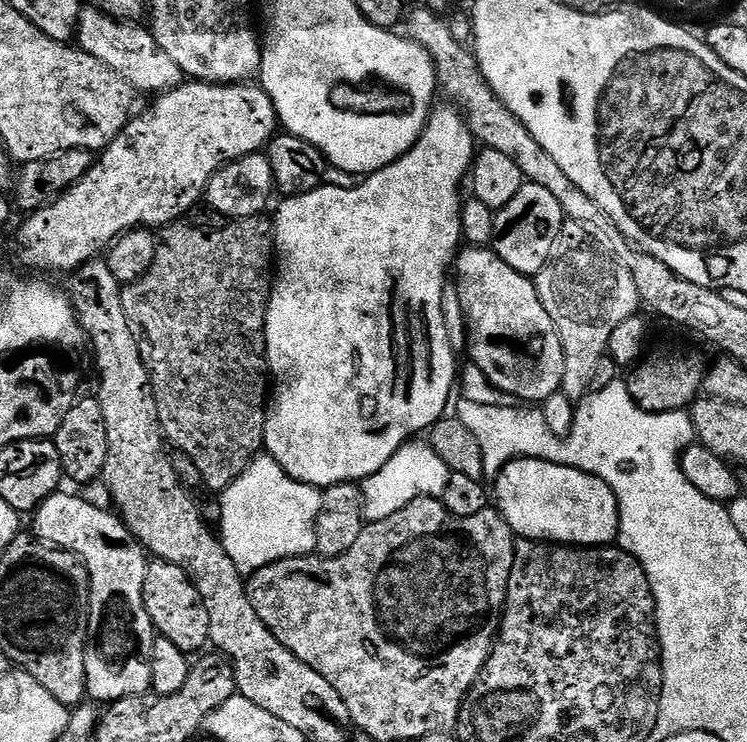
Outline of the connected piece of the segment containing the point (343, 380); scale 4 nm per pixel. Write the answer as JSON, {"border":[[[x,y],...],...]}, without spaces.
{"border":[[[437,107],[428,117],[428,125],[416,145],[390,166],[373,172],[359,181],[357,188],[315,188],[305,196],[290,196],[274,215],[274,279],[268,299],[268,313],[264,315],[264,355],[267,358],[271,379],[275,381],[274,395],[264,417],[264,448],[290,474],[293,480],[313,484],[321,490],[335,484],[363,482],[372,476],[401,448],[413,439],[412,432],[423,433],[431,429],[445,415],[452,387],[456,384],[457,353],[453,352],[446,334],[442,314],[442,298],[450,269],[462,244],[460,231],[460,183],[469,175],[474,161],[474,141],[468,121],[455,107]]]}

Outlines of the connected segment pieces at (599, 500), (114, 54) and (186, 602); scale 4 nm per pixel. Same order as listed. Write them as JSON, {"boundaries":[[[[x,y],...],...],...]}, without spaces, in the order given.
{"boundaries":[[[[514,459],[497,474],[494,484],[495,507],[517,537],[577,548],[617,543],[620,503],[602,478],[549,460]]],[[[85,7],[80,14],[78,44],[98,62],[110,66],[137,93],[159,94],[185,83],[184,71],[170,59],[170,54],[158,46],[151,31],[139,23],[126,24],[102,14],[96,8]]],[[[158,559],[149,563],[144,570],[144,605],[146,614],[150,614],[153,629],[174,642],[178,650],[196,654],[209,647],[210,614],[206,614],[206,606],[198,590],[192,585],[190,578],[182,570],[178,570],[178,566]]]]}

